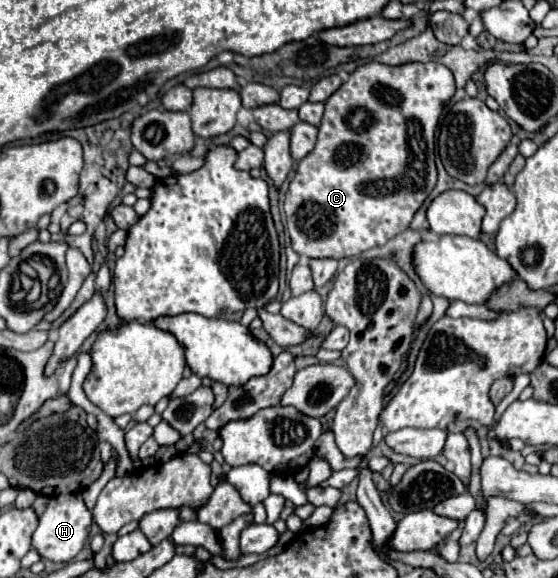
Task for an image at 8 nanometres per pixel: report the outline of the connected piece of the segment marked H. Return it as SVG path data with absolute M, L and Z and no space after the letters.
M81 494L55 496L49 500L43 516L39 518L39 526L33 532L33 548L39 552L41 558L53 562L69 562L81 552L85 540L89 538L91 522L93 522L91 512L85 508Z

